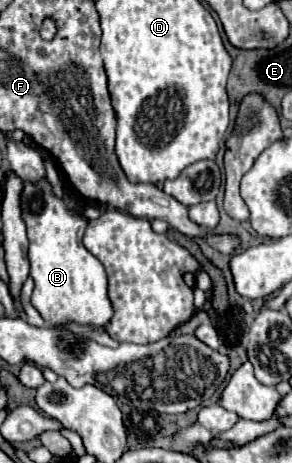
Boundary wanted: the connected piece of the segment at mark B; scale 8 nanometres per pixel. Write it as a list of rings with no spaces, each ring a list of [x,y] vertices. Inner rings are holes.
[[[47,178],[23,182],[21,216],[27,224],[31,278],[35,282],[31,304],[49,324],[77,322],[99,328],[109,322],[113,308],[107,298],[107,274],[103,264],[83,246],[83,232],[89,220],[83,216],[83,204],[63,186],[63,196],[53,194]]]

